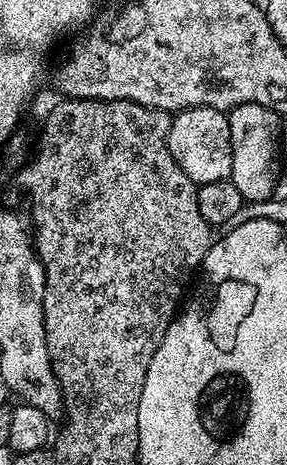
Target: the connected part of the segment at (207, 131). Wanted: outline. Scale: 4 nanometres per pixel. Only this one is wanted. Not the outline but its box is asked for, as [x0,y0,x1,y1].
[168,107,231,185]

